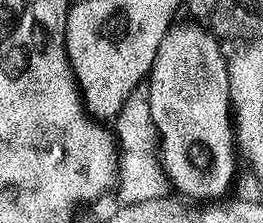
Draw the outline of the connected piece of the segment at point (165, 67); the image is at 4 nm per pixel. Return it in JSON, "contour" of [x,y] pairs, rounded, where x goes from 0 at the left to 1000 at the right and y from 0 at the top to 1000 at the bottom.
{"contour":[[[745,99],[658,103],[601,206],[578,318],[555,345],[570,511],[605,610],[605,726],[650,839],[730,906],[821,906],[867,861],[897,771],[905,650],[890,623],[890,538],[867,439],[867,278],[837,220],[840,184],[787,121]]]}

